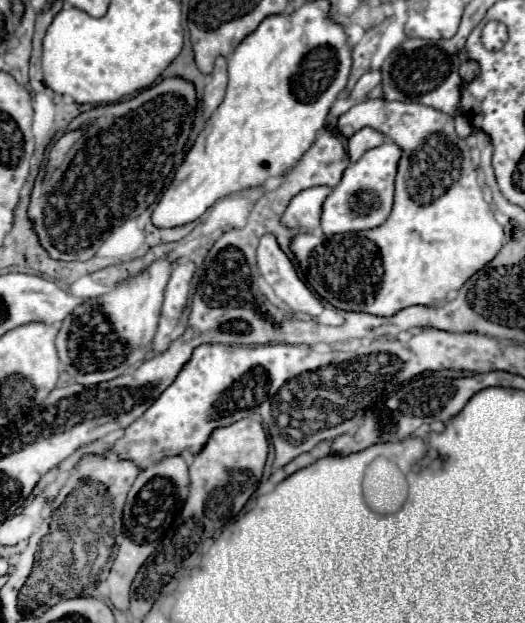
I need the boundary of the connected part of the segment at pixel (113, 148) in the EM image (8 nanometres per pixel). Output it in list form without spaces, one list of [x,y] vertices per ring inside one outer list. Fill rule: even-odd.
[[[166,78],[160,84],[156,84],[154,88],[148,88],[144,92],[140,92],[132,100],[118,102],[118,104],[108,104],[108,106],[98,106],[98,108],[92,108],[92,110],[82,112],[80,116],[76,116],[66,128],[86,128],[86,130],[82,132],[82,136],[78,138],[78,142],[68,150],[64,162],[50,174],[50,178],[48,178],[46,184],[42,182],[42,178],[44,178],[46,172],[38,174],[36,184],[34,184],[34,192],[32,192],[32,200],[30,200],[30,208],[28,208],[28,216],[36,224],[36,232],[40,236],[40,242],[48,250],[48,254],[52,258],[56,258],[56,260],[90,260],[90,258],[94,258],[94,254],[98,252],[98,248],[102,246],[102,242],[106,240],[104,232],[112,230],[118,222],[124,222],[126,218],[134,218],[134,216],[142,214],[152,202],[156,202],[158,196],[162,194],[162,186],[170,178],[170,158],[176,158],[176,154],[180,154],[184,150],[184,142],[188,140],[194,114],[196,114],[196,90],[194,90],[194,86],[190,82],[186,82],[186,80],[182,80],[182,78]]]

